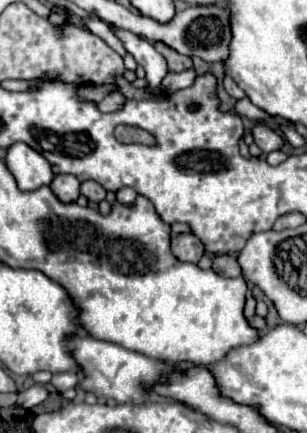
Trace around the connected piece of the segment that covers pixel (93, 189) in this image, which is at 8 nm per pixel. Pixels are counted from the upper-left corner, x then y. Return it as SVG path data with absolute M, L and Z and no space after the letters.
M87 180L87 182L81 184L81 194L89 202L95 202L95 204L99 204L101 200L105 200L105 188L101 184L97 184L97 182L91 182L91 180Z

